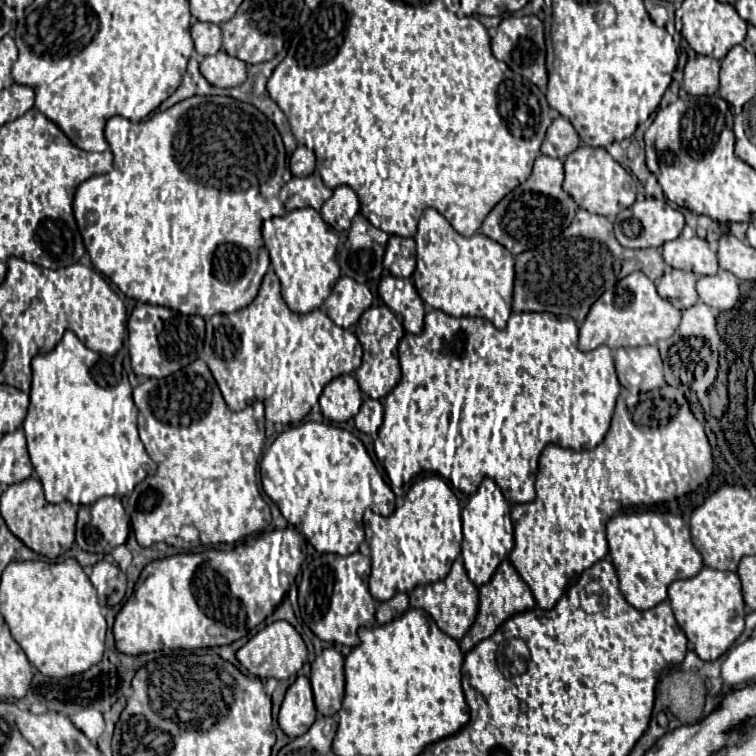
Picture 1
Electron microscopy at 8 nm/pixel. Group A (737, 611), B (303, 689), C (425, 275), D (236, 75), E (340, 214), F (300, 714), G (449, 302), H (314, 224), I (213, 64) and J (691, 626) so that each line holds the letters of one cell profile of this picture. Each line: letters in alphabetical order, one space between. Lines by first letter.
A J
B F
C G
D I
E
H

